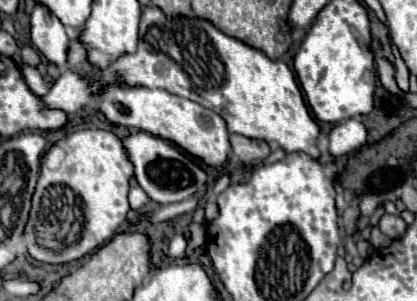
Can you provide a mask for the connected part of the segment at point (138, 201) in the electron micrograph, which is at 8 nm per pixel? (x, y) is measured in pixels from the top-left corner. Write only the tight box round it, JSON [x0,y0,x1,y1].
[128,187,148,211]

